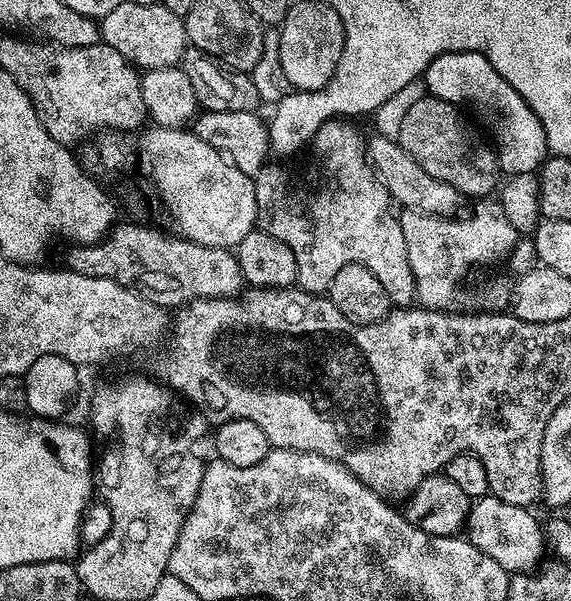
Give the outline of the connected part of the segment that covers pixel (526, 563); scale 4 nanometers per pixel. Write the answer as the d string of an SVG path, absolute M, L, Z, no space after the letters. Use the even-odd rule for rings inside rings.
M493 496L480 497L472 504L465 526L466 540L479 548L480 553L497 559L508 574L523 573L531 569L545 554L545 529L530 508L505 503Z

